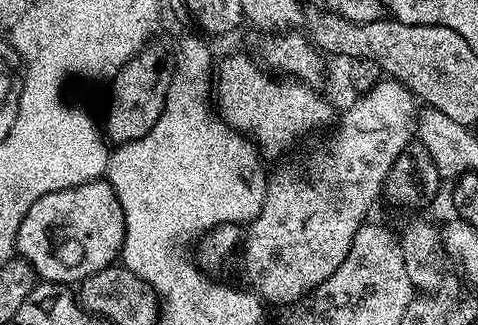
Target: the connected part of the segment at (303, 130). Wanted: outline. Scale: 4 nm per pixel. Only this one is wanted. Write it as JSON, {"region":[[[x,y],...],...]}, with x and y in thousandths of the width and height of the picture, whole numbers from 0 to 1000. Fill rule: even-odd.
{"region":[[[485,166],[462,203],[458,194],[448,314],[458,360],[477,388],[485,388],[502,412],[523,418],[538,465],[554,489],[577,486],[584,474],[598,471],[626,425],[640,422],[651,400],[674,397],[695,363],[695,326],[682,305],[667,302],[646,255],[571,234],[538,191],[525,191],[510,166]]]}

